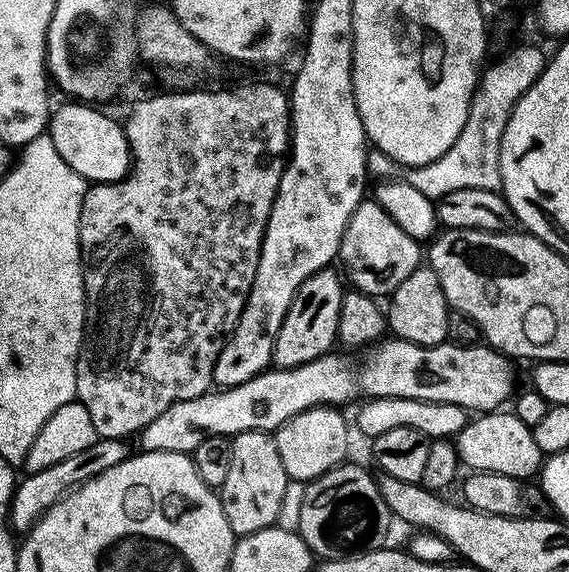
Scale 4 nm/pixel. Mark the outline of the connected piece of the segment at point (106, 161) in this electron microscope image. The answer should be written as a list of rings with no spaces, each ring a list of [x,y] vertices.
[[[67,103],[54,110],[49,126],[49,136],[57,147],[57,155],[77,171],[88,183],[117,184],[126,181],[133,168],[131,144],[127,130],[111,117],[98,113],[98,108],[87,103]]]

